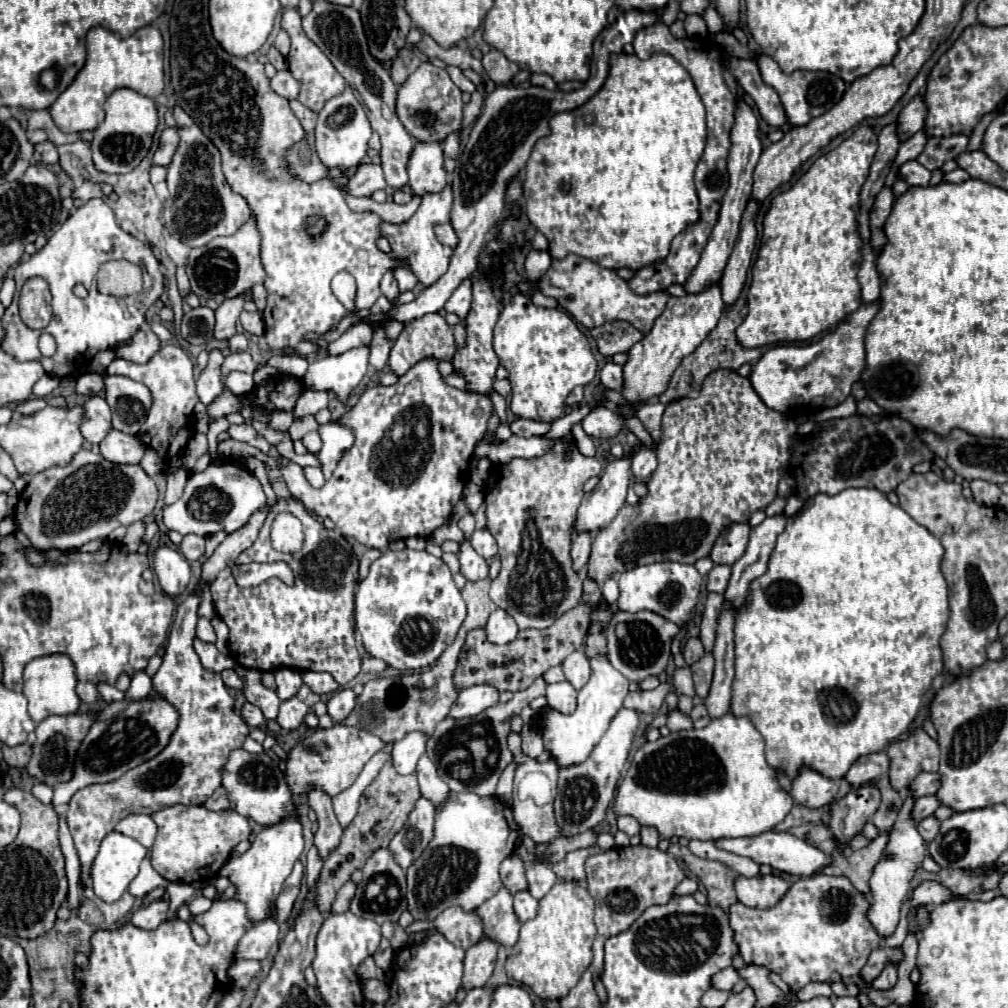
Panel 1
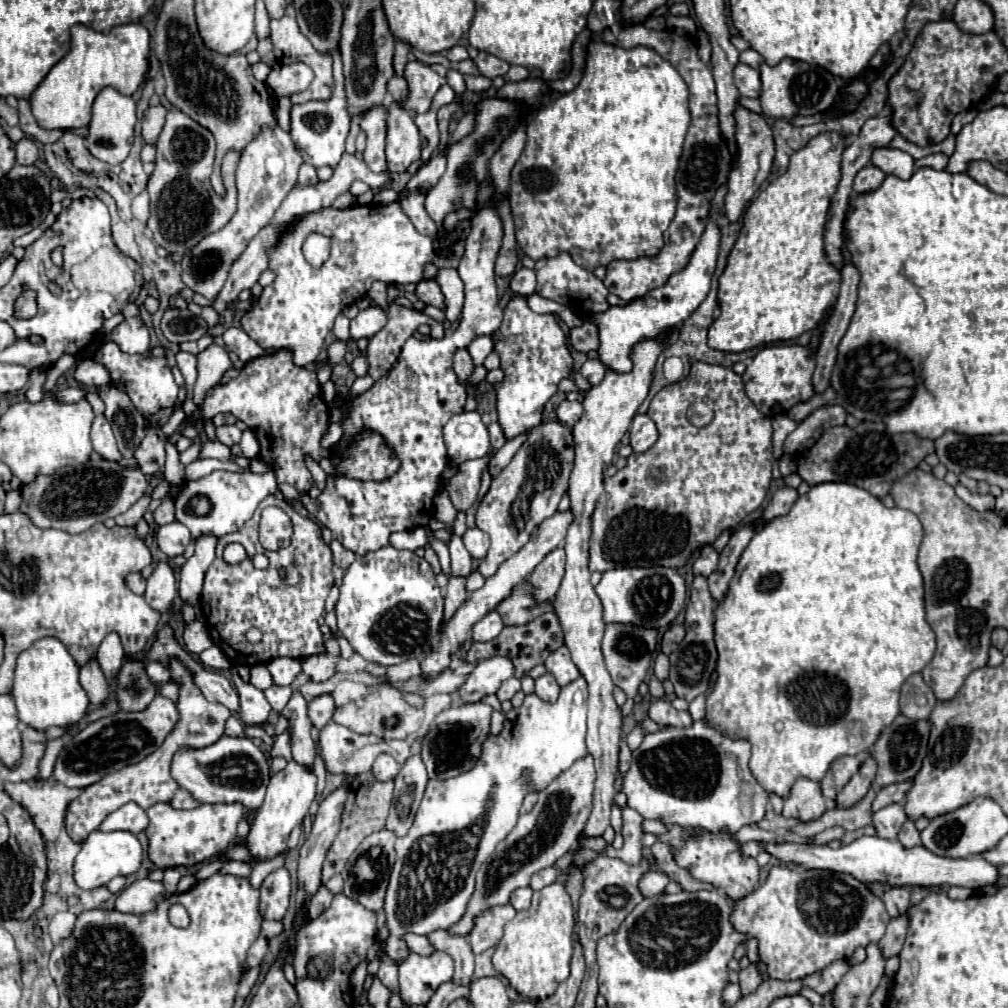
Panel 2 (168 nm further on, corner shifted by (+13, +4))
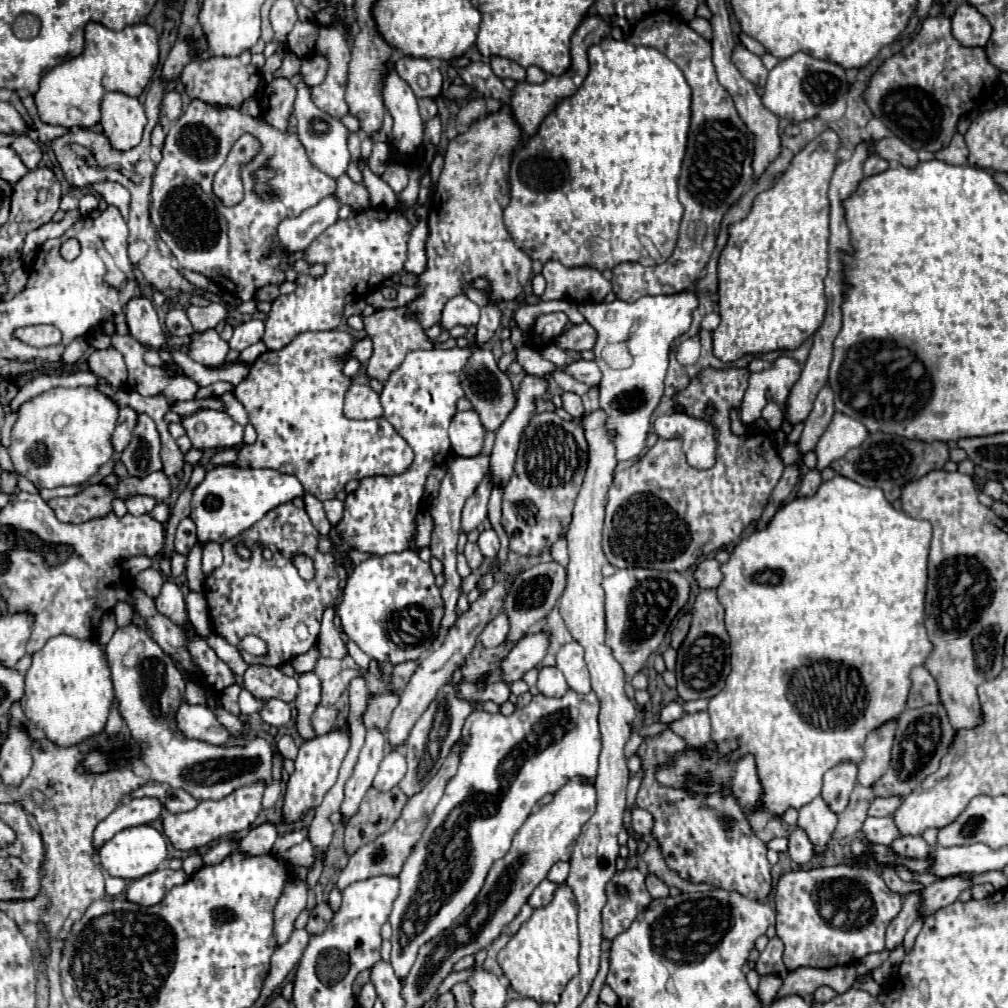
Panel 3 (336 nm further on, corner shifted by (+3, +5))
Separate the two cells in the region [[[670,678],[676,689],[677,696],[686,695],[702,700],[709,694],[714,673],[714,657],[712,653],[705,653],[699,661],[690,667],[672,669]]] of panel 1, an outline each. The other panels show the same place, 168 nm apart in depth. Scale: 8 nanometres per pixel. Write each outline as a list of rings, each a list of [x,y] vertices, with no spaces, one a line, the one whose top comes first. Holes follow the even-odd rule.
[[[705,653],[699,661],[689,667],[695,685],[697,699],[702,700],[709,694],[714,673],[714,657],[712,653]]]
[[[689,667],[672,669],[675,673],[670,673],[670,678],[676,689],[677,696],[686,695],[697,699],[692,672]]]

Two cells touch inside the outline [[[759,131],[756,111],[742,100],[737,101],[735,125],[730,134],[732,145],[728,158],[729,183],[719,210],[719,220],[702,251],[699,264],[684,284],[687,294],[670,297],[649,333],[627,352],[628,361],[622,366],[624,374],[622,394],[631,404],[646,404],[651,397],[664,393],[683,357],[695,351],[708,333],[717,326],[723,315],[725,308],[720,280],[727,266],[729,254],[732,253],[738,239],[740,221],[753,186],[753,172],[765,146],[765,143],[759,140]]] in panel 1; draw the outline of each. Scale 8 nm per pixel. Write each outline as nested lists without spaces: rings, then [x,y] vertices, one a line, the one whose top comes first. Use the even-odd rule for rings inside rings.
[[[742,100],[737,101],[735,125],[730,134],[732,145],[728,158],[729,183],[727,192],[725,192],[722,199],[719,220],[717,220],[715,228],[711,232],[707,246],[702,251],[699,264],[691,272],[691,276],[684,284],[687,294],[699,293],[713,285],[713,283],[720,282],[721,276],[723,276],[729,254],[732,253],[733,246],[740,233],[740,221],[753,186],[753,172],[765,146],[765,143],[759,140],[759,131],[760,127],[756,111]]]
[[[720,282],[713,283],[699,293],[670,297],[649,333],[627,352],[628,361],[622,366],[624,399],[631,404],[646,404],[651,397],[664,393],[683,357],[695,351],[705,340],[717,326],[724,310]]]

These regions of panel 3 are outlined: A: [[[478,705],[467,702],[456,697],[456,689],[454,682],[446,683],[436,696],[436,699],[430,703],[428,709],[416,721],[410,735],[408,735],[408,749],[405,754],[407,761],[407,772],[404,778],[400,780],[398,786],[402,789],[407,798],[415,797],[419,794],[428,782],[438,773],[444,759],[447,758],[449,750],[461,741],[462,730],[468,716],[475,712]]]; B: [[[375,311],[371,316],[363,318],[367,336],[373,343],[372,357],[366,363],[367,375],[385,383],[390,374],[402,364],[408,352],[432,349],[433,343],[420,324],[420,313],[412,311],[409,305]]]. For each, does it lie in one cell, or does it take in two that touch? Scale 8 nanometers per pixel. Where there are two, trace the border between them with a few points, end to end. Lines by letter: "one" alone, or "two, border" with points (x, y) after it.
A: one
B: one

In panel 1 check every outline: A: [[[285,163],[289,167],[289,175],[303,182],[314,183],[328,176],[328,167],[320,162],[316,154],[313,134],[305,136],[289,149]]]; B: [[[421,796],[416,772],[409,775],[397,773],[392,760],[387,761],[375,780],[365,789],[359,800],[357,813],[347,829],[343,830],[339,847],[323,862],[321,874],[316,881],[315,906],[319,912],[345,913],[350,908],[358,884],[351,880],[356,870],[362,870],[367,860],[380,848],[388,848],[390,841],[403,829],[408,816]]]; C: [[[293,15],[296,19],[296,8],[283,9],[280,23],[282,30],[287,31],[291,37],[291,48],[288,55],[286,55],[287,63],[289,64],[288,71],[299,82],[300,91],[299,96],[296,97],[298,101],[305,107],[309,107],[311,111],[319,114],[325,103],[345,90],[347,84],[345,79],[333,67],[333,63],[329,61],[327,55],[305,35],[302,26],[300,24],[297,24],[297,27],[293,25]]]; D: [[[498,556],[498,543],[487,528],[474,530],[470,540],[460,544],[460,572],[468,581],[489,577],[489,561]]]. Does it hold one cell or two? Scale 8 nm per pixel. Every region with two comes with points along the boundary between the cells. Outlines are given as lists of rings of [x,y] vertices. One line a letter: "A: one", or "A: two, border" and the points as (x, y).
A: one
B: two, border (350, 880), (347, 880), (336, 891), (330, 906), (330, 912)
C: one
D: two, border (470, 540), (470, 545), (488, 561)

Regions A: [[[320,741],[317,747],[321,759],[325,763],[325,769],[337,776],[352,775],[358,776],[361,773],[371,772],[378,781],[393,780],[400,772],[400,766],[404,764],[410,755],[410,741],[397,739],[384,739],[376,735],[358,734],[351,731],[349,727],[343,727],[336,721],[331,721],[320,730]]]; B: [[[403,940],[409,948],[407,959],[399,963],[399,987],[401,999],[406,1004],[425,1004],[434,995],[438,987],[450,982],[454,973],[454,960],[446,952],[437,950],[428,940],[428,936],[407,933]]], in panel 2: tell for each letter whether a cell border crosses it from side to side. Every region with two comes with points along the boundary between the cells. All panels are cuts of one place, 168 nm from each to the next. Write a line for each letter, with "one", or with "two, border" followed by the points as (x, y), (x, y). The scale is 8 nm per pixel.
A: two, border (400, 765), (389, 754), (383, 752), (371, 764), (371, 771)
B: two, border (437, 951), (428, 955), (409, 952)

